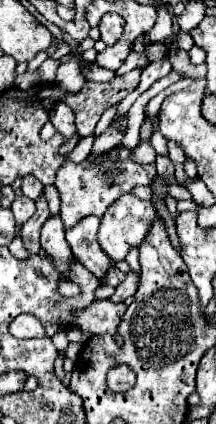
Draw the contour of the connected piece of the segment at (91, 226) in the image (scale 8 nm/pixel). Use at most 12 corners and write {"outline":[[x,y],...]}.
{"outline":[[86,216],[66,230],[80,264],[102,278],[112,260],[96,240],[100,218]]}

